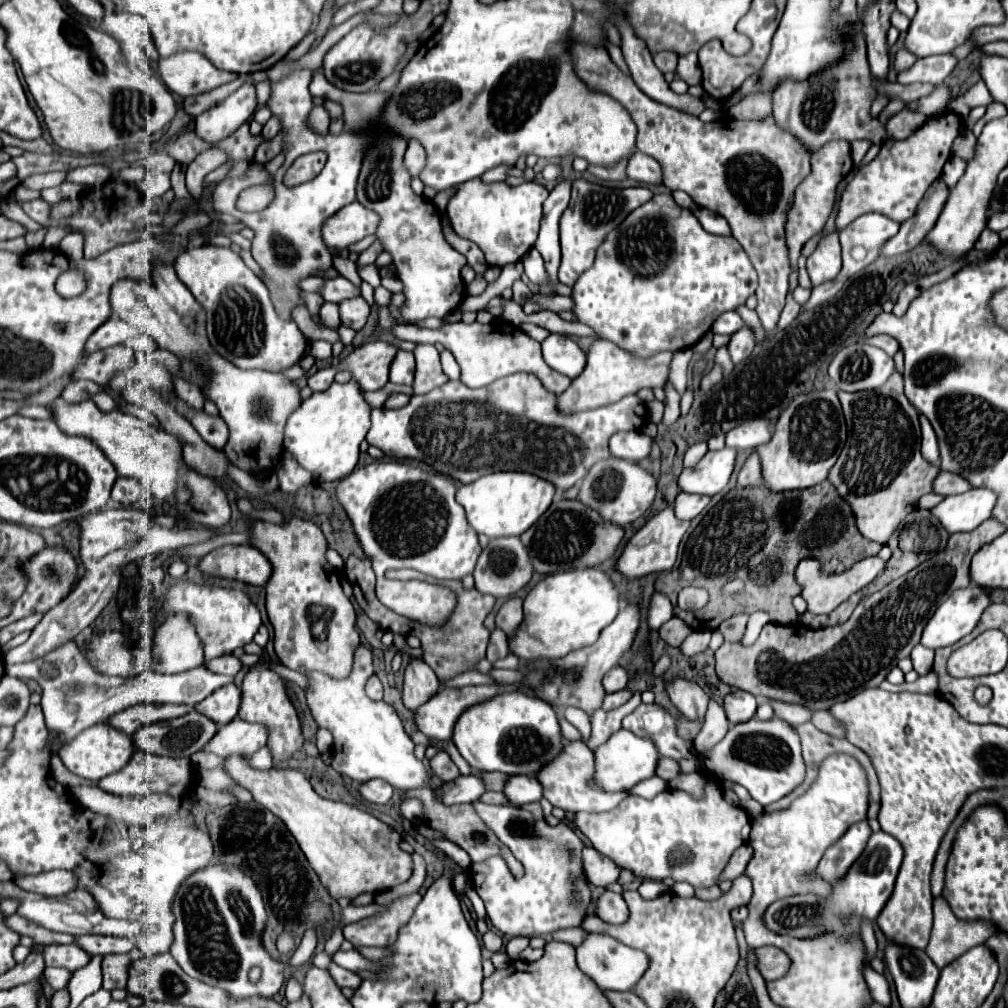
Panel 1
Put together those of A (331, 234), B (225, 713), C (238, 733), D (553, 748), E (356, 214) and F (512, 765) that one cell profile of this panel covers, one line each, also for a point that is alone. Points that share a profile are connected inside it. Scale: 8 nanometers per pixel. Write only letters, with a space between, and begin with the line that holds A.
A E
B
C
D F

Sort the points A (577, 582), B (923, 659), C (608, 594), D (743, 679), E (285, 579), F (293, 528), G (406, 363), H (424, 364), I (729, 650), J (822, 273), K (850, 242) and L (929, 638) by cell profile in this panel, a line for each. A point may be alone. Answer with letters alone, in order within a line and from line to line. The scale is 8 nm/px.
A C
B
D I
E F
G
H
J
K
L

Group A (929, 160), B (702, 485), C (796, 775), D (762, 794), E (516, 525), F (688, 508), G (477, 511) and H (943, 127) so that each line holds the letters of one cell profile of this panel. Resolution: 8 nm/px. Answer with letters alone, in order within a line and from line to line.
A H
B
C D
E G
F

